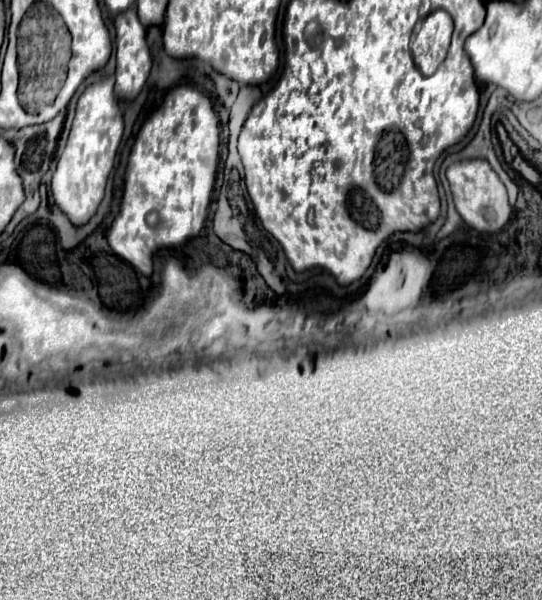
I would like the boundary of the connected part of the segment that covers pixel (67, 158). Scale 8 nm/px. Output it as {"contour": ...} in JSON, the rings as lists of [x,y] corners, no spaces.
{"contour":[[[104,76],[88,84],[78,98],[68,144],[62,158],[58,160],[50,186],[58,208],[76,226],[88,222],[102,202],[106,178],[114,166],[114,156],[122,140],[122,114],[124,110],[122,106],[118,106],[118,98],[114,98],[114,76]]]}

